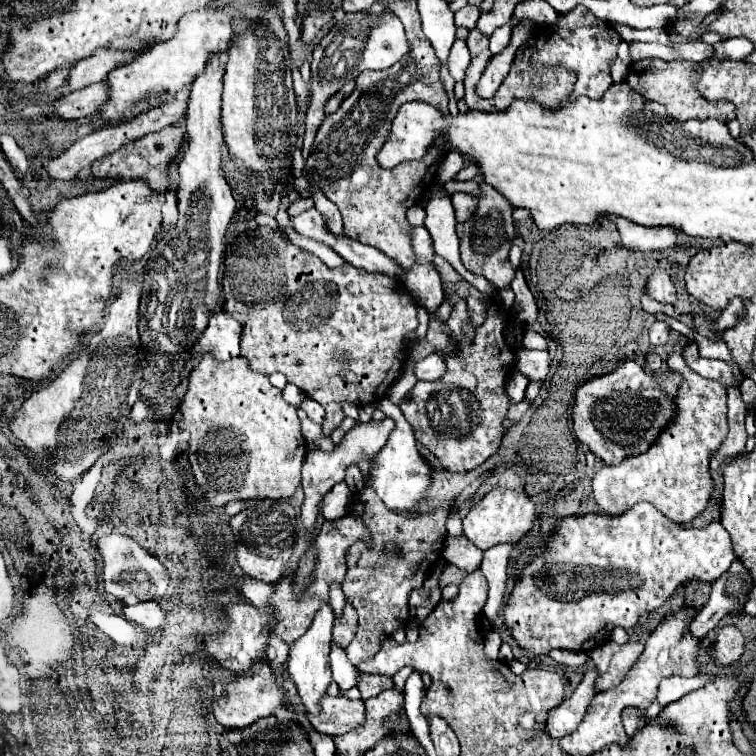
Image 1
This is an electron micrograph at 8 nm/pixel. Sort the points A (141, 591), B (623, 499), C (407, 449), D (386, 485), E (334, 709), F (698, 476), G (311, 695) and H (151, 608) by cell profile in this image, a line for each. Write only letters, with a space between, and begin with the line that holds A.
A
B F
C D
E
G
H

